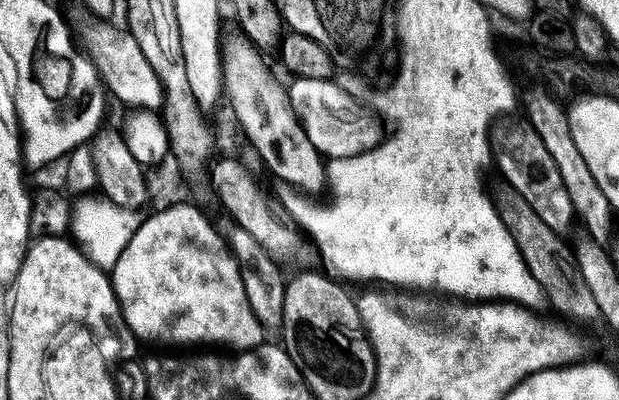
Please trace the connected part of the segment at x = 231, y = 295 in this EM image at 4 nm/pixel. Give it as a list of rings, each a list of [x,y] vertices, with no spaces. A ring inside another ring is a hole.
[[[176,201],[154,211],[149,219],[141,218],[139,229],[122,249],[122,257],[110,269],[123,326],[148,343],[221,343],[221,348],[236,353],[259,348],[266,332],[254,317],[250,301],[246,301],[245,272],[221,234],[206,223],[198,208],[188,203]]]

